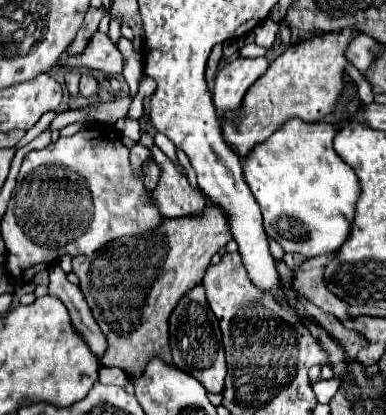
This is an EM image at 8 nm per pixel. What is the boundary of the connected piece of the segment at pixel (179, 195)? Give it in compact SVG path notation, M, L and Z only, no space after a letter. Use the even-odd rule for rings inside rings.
M152 146L150 150L154 162L160 168L160 180L152 196L162 208L162 216L178 218L202 212L202 206L206 206L206 194L202 192L202 188L194 188L188 178L178 172L178 166L158 146Z

